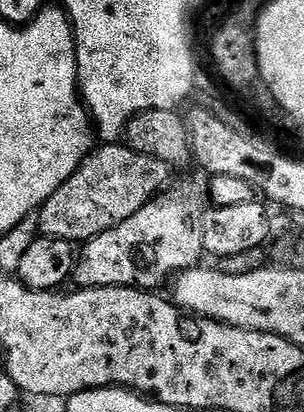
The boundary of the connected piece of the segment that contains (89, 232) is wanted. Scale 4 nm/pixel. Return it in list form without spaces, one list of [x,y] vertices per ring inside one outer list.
[[[104,145],[101,148],[101,151],[93,150],[78,170],[44,202],[38,212],[41,236],[83,245],[98,237],[98,233],[122,225],[126,217],[134,217],[138,209],[157,198],[159,187],[170,174],[167,163],[138,153],[127,145]]]

